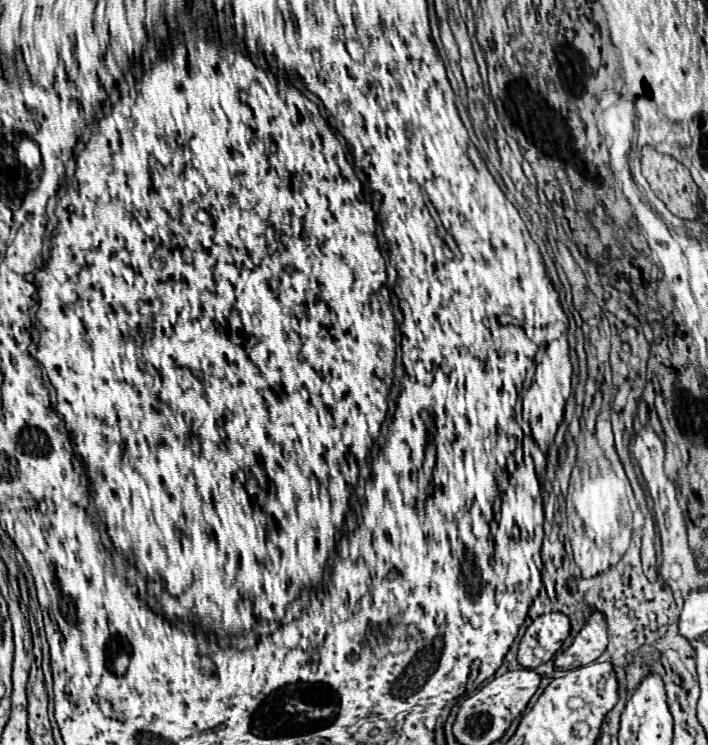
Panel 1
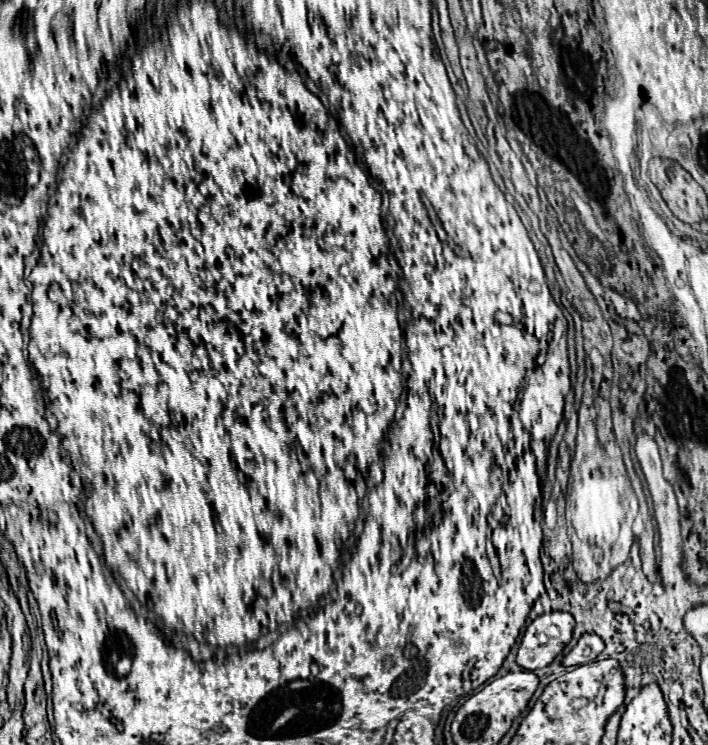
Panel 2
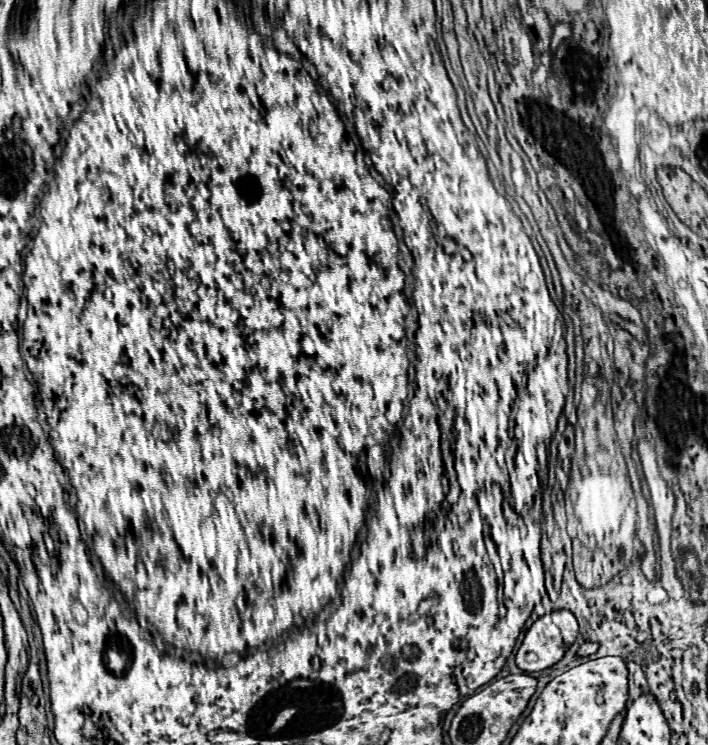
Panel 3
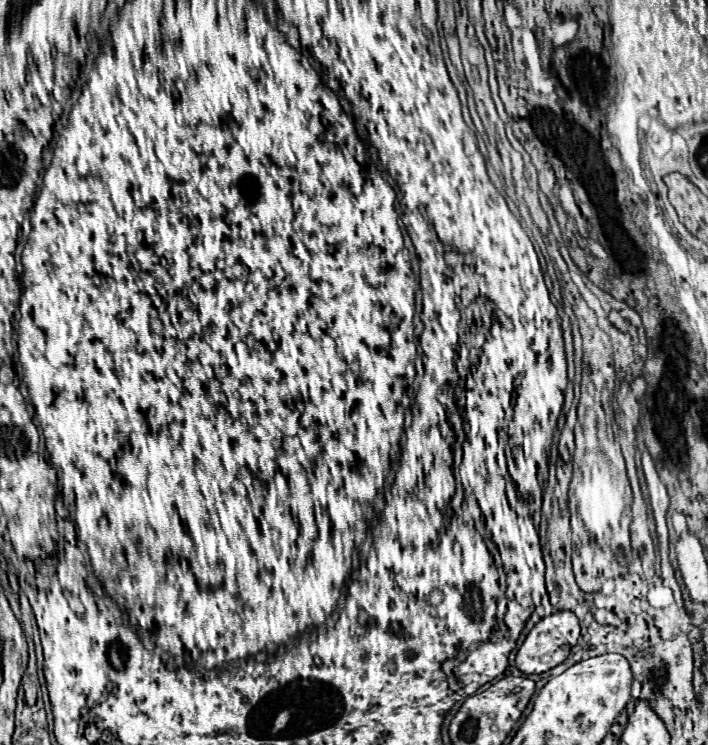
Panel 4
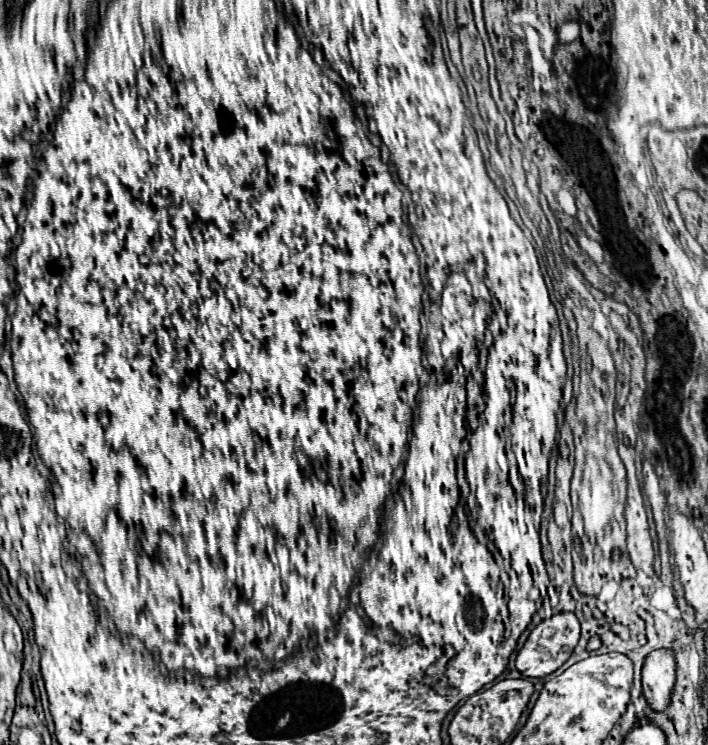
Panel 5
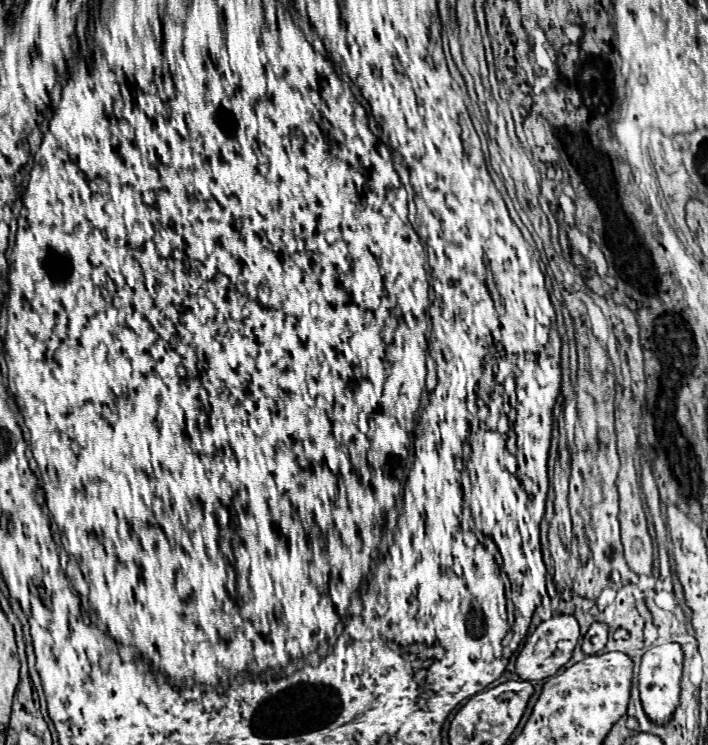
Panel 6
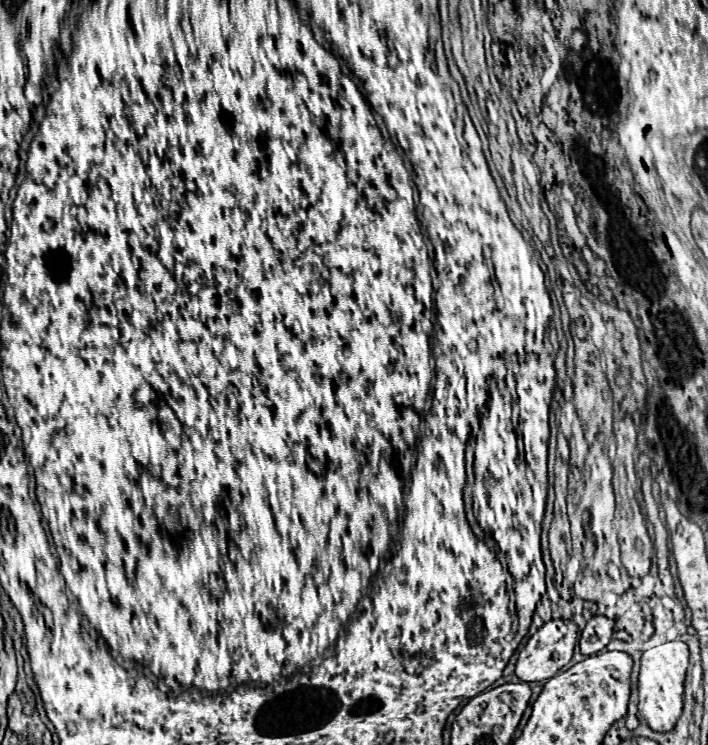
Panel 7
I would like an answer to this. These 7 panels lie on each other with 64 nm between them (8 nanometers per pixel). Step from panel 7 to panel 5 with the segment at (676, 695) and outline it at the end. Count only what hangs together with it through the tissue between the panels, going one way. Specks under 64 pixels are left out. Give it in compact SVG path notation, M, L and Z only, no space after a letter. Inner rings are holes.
M670 648L652 650L642 666L642 692L654 712L664 712L676 684L676 658Z

